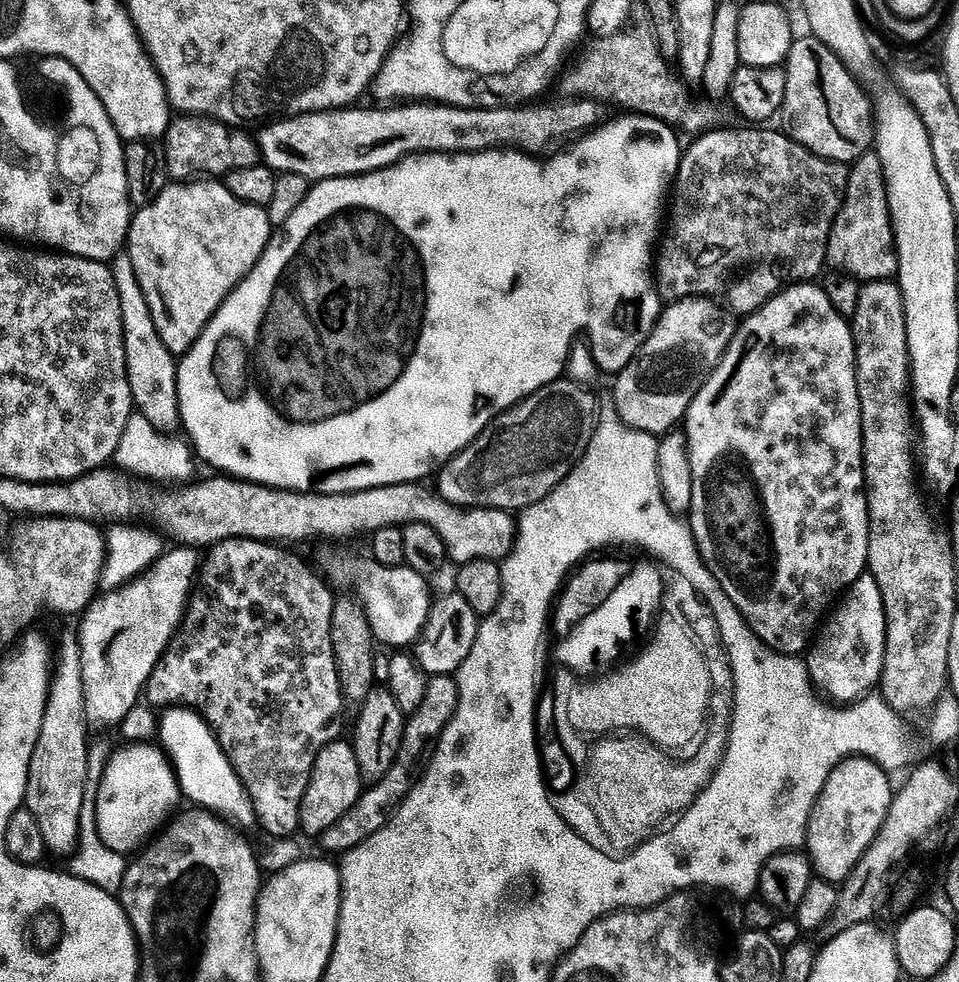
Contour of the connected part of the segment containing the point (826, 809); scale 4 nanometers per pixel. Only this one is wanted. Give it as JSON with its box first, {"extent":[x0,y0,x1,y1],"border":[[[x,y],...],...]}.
{"extent":[806,755,894,882],"border":[[[857,755],[841,761],[830,774],[830,778],[826,778],[824,789],[820,792],[820,797],[816,799],[816,804],[808,819],[806,837],[806,852],[811,859],[815,875],[819,879],[821,876],[824,880],[843,882],[854,871],[856,864],[863,859],[877,834],[882,830],[891,808],[894,787],[892,788],[888,778],[890,778],[889,773],[875,761]]]}

